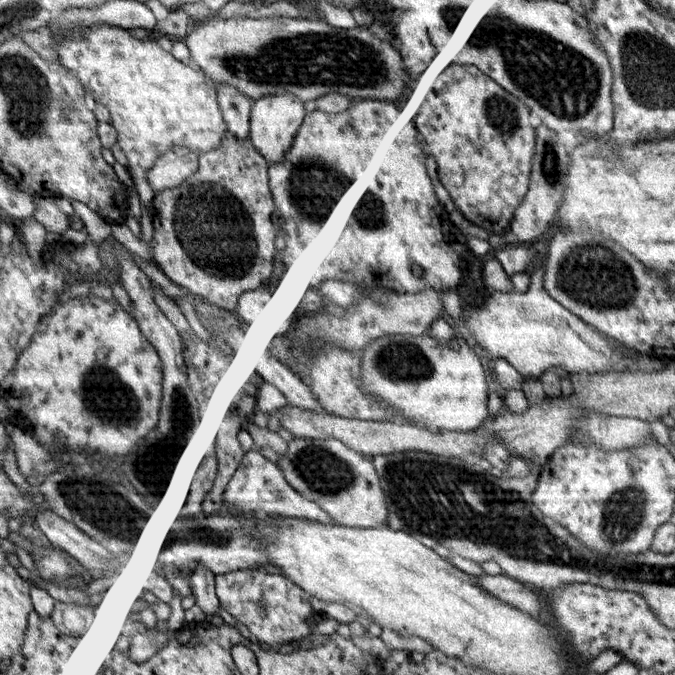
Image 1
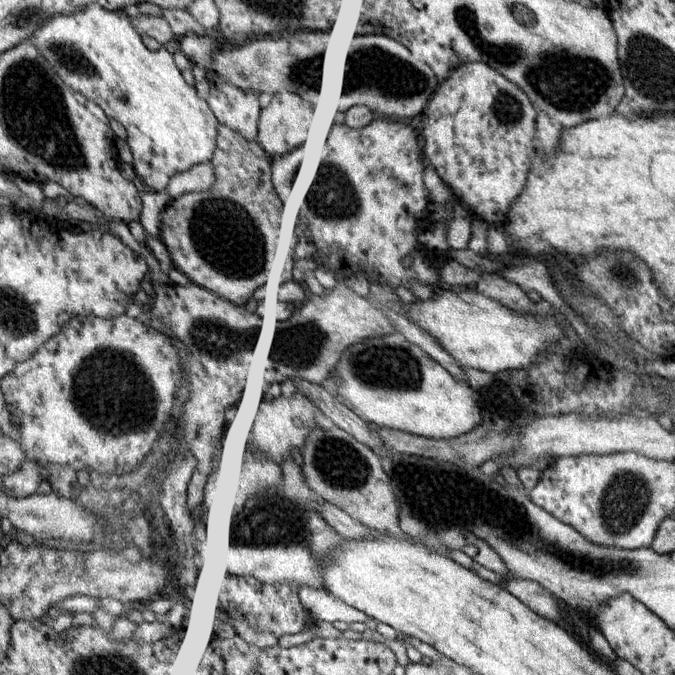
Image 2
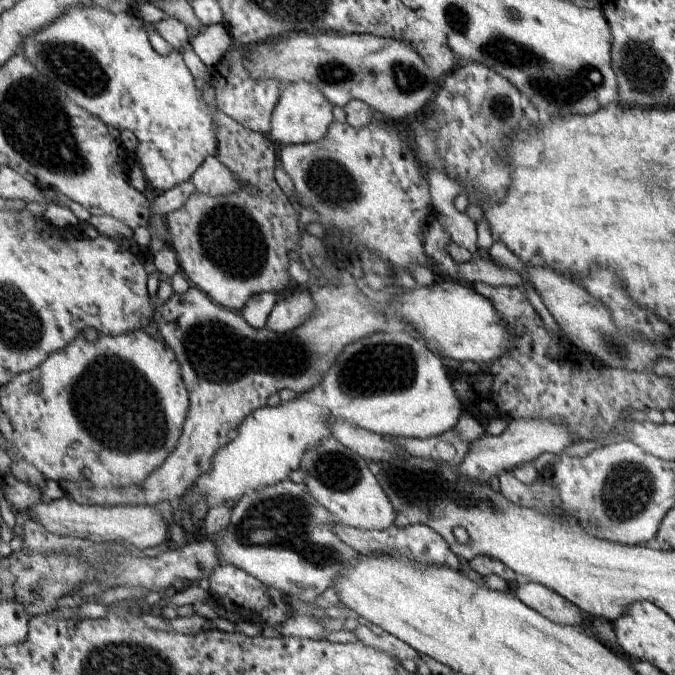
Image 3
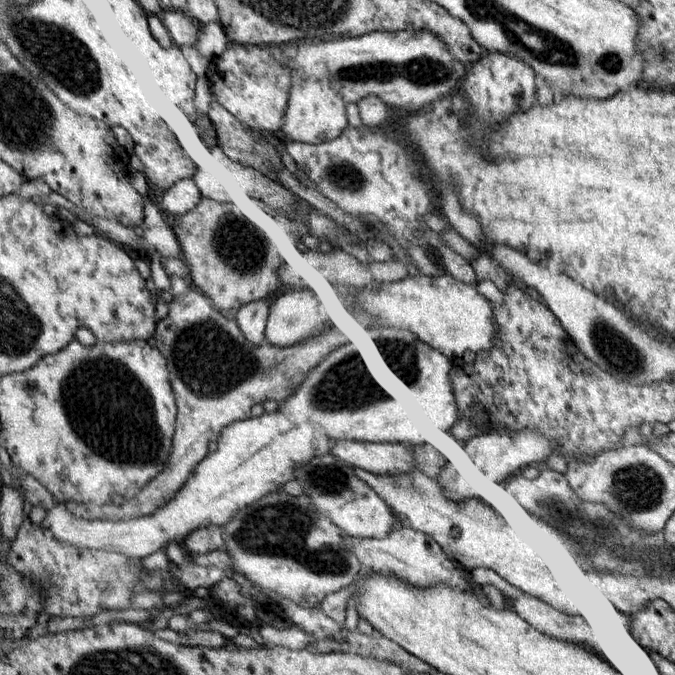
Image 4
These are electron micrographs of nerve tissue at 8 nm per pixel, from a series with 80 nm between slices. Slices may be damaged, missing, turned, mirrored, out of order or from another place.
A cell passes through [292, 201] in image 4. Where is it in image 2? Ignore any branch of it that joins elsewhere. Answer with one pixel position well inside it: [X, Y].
[203, 177]

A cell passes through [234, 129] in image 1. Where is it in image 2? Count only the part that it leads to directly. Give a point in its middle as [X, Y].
[234, 108]

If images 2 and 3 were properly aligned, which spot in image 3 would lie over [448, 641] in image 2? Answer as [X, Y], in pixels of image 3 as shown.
[444, 647]

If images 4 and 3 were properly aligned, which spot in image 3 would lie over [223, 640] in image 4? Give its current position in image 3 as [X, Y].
[225, 632]

